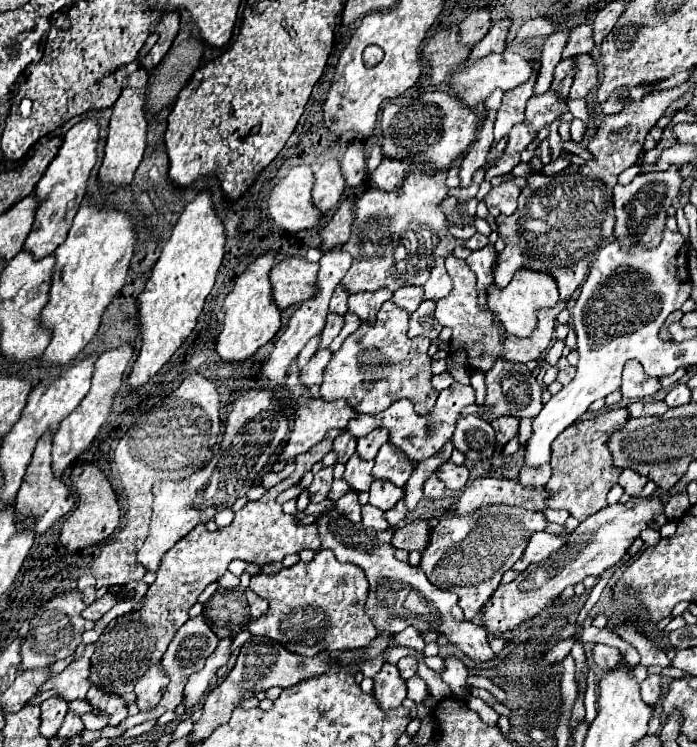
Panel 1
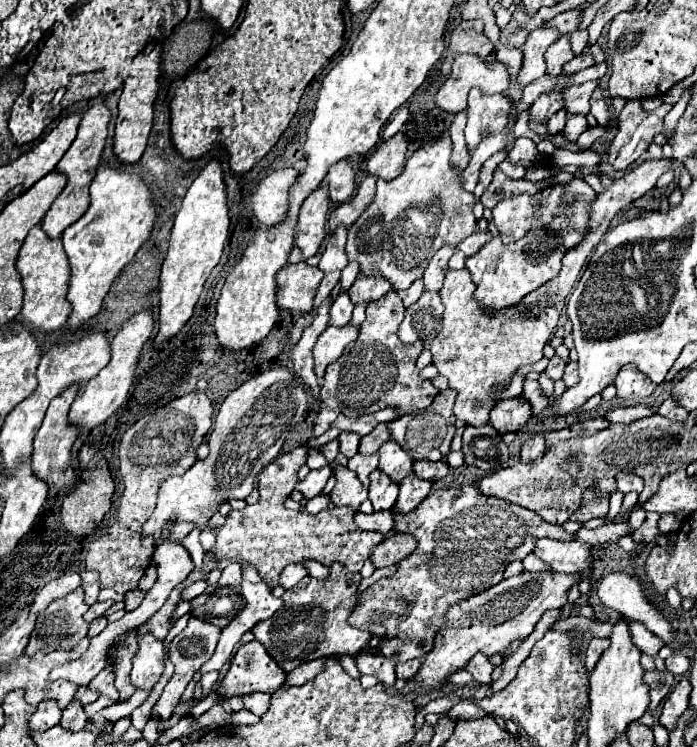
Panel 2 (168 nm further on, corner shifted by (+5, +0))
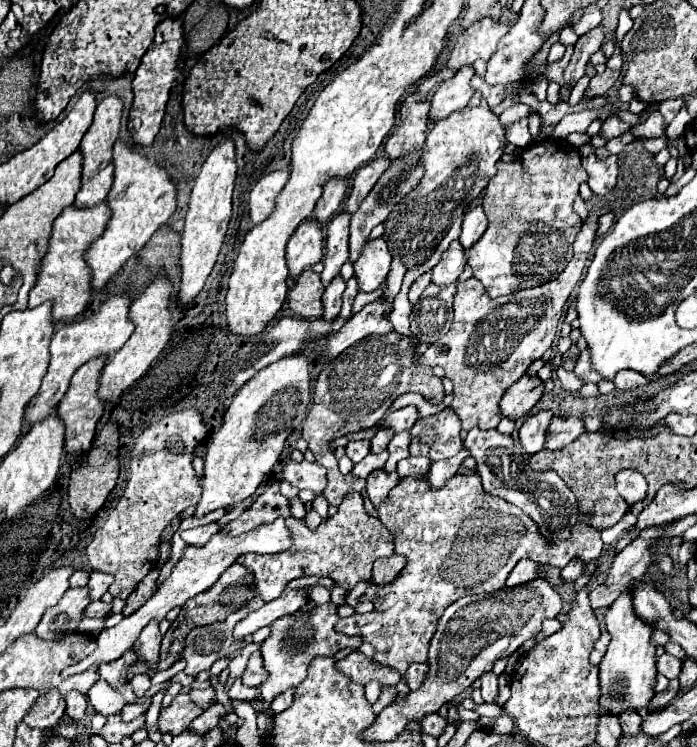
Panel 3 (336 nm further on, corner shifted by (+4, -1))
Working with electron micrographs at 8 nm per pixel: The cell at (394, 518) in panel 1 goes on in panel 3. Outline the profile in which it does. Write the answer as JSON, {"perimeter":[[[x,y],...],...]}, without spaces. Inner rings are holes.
{"perimeter":[[[462,446],[462,450],[456,454],[456,456],[452,456],[450,460],[438,460],[438,462],[432,462],[432,466],[430,466],[430,484],[432,486],[444,486],[446,484],[446,480],[448,478],[452,478],[458,470],[460,470],[460,466],[462,466],[462,462],[466,460],[470,456],[470,452]]]}

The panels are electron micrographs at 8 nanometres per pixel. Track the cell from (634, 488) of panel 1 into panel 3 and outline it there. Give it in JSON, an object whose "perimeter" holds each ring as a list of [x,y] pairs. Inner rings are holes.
{"perimeter":[[[622,470],[616,474],[616,488],[620,496],[628,502],[628,506],[646,498],[646,482],[636,470]]]}

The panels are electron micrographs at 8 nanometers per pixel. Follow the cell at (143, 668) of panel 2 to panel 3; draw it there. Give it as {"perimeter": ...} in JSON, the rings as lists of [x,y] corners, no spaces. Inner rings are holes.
{"perimeter":[[[150,622],[134,642],[134,650],[140,658],[148,662],[150,668],[156,668],[158,664],[158,654],[160,654],[160,642],[162,642],[162,632],[160,632],[160,622]]]}

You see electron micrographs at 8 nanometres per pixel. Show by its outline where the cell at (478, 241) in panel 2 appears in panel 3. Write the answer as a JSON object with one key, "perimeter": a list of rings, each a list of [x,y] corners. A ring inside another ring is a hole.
{"perimeter":[[[476,204],[476,206],[468,208],[466,214],[464,214],[464,220],[462,220],[460,244],[462,244],[464,248],[472,246],[472,242],[476,242],[476,240],[484,234],[486,226],[488,226],[488,220],[486,220],[486,214],[484,214],[482,206]]]}

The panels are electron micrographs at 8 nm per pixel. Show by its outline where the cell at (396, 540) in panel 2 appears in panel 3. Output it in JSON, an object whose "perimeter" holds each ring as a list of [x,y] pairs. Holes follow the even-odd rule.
{"perimeter":[[[394,554],[392,558],[378,558],[374,572],[372,572],[372,582],[378,586],[390,584],[394,582],[394,578],[400,574],[402,568],[404,568],[404,556]]]}

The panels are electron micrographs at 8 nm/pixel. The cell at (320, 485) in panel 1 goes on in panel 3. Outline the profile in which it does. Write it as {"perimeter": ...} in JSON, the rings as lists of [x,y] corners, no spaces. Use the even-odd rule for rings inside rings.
{"perimeter":[[[288,460],[286,466],[284,466],[284,472],[282,472],[284,480],[288,480],[292,486],[296,488],[308,488],[308,490],[314,490],[316,494],[322,494],[324,490],[324,482],[326,482],[326,474],[324,474],[324,468],[322,466],[316,466],[316,462],[294,462],[294,460]]]}

